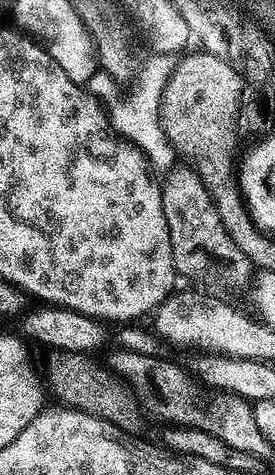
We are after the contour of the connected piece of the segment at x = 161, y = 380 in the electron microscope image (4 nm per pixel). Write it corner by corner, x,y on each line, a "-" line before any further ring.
111,349
111,354
104,358
105,365
111,374
118,375
127,386
131,394
147,419
163,418
166,424
176,426
205,427
206,414
202,410
194,410
194,382
191,371
166,358
160,358
157,353
141,355
140,352

